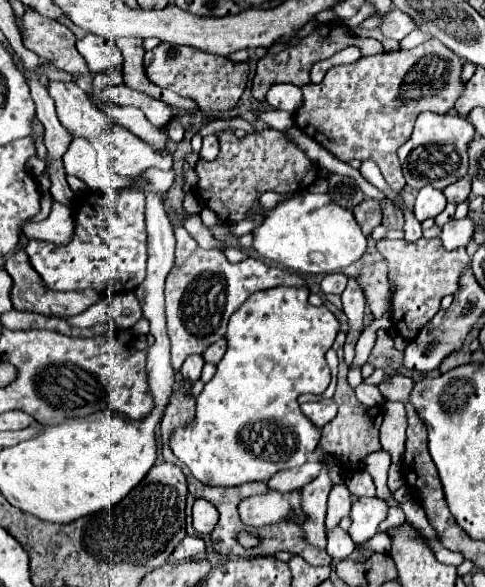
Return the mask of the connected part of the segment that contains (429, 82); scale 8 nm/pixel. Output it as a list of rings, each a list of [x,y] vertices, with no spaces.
[[[430,38],[428,42],[412,48],[412,50],[396,50],[396,52],[382,52],[374,56],[362,56],[360,60],[346,64],[346,66],[334,66],[326,72],[324,80],[320,84],[306,84],[302,86],[304,100],[300,108],[294,114],[296,126],[307,136],[312,136],[318,144],[322,144],[328,152],[332,152],[338,160],[350,162],[350,160],[374,160],[388,182],[388,186],[396,192],[400,192],[406,182],[402,176],[402,168],[398,162],[398,148],[408,142],[414,122],[420,112],[436,112],[436,114],[448,114],[456,100],[464,94],[466,84],[462,82],[462,66],[464,62],[458,60],[458,56],[444,48],[438,40]]]

